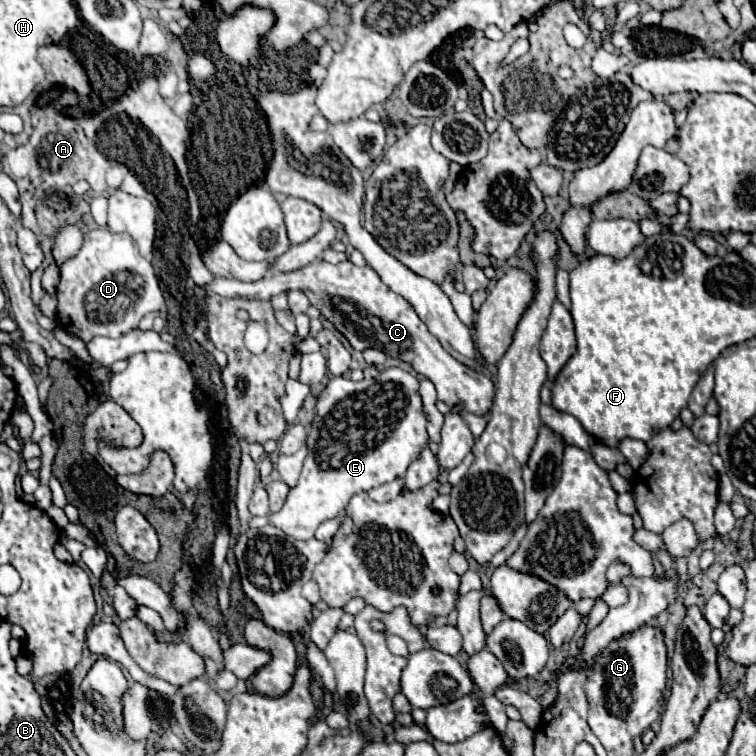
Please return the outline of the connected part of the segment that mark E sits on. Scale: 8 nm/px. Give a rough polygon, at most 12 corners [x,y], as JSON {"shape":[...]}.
{"shape":[[401,368],[317,394],[271,524],[309,540],[429,446]]}

